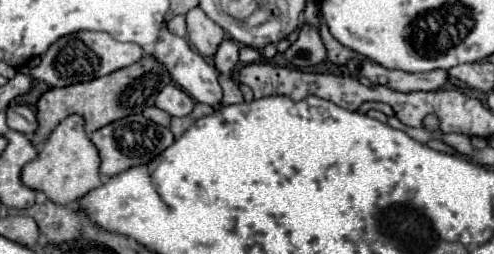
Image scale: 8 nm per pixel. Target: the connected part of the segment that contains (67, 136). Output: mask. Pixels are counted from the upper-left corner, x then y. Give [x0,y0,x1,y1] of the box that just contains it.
[21,115,101,205]

